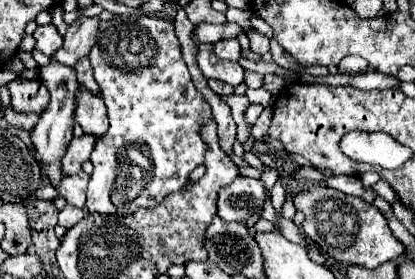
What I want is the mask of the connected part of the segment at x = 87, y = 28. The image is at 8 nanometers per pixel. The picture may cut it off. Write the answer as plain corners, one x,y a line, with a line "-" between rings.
80,16
66,32
64,46
54,54
54,58
66,66
74,66
78,58
88,56
90,48
96,44
96,30
98,30
100,18
86,18

